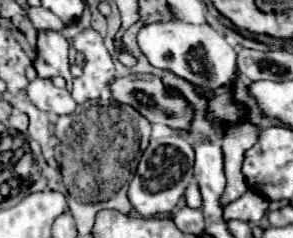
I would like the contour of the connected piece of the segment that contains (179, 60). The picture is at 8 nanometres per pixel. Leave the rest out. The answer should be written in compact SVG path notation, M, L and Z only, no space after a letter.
M159 21L141 27L139 31L139 47L149 59L153 67L165 69L175 73L177 77L193 83L195 91L203 97L207 97L207 119L213 125L219 125L223 135L223 159L225 159L225 177L227 185L219 199L219 205L225 207L227 203L235 201L247 191L247 183L243 181L241 163L243 153L257 143L259 139L259 127L249 123L245 119L247 107L233 101L233 83L237 79L237 53L233 47L225 41L221 31L211 29L209 25L189 25L181 21Z

